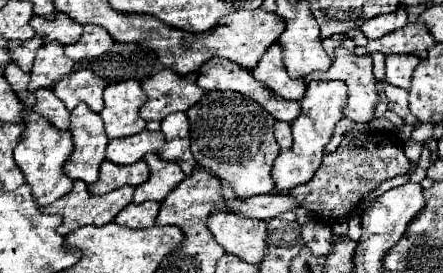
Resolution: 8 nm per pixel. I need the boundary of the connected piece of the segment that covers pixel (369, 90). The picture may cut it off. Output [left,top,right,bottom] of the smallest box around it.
[306,47,380,123]

